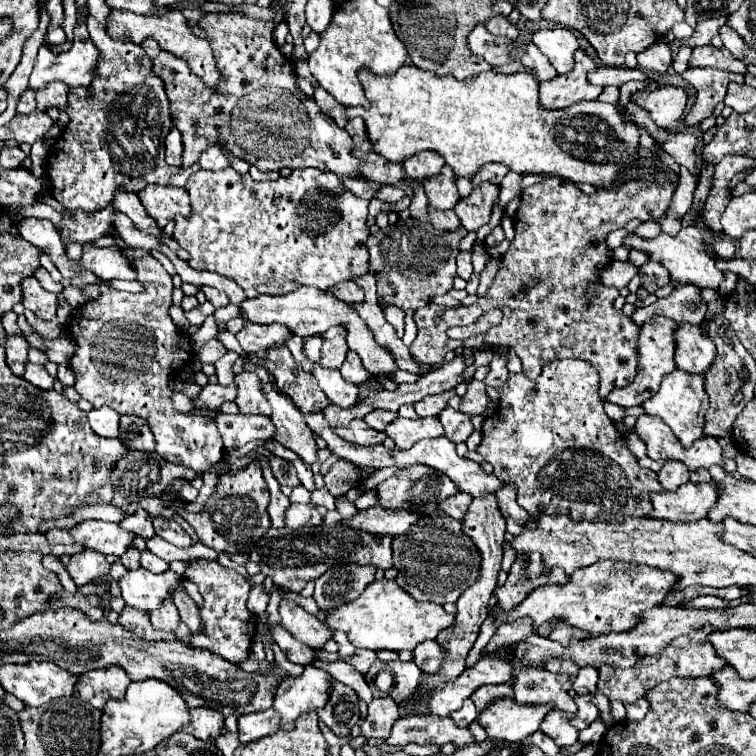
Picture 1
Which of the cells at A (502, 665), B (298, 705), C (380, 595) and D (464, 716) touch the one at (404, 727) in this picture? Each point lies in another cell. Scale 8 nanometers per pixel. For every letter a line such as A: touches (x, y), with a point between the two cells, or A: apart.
A: touches (439, 717)
B: apart
C: apart
D: touches (456, 723)

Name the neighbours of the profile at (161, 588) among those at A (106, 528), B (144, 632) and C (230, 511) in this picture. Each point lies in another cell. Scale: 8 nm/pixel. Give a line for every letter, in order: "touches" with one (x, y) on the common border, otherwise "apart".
A: apart
B: touches (137, 609)
C: apart

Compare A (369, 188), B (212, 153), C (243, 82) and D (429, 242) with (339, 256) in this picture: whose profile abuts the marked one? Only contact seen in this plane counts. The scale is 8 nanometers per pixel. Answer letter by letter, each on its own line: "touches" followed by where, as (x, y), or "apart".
A: touches (352, 192)
B: touches (215, 170)
C: touches (320, 170)
D: touches (368, 251)

